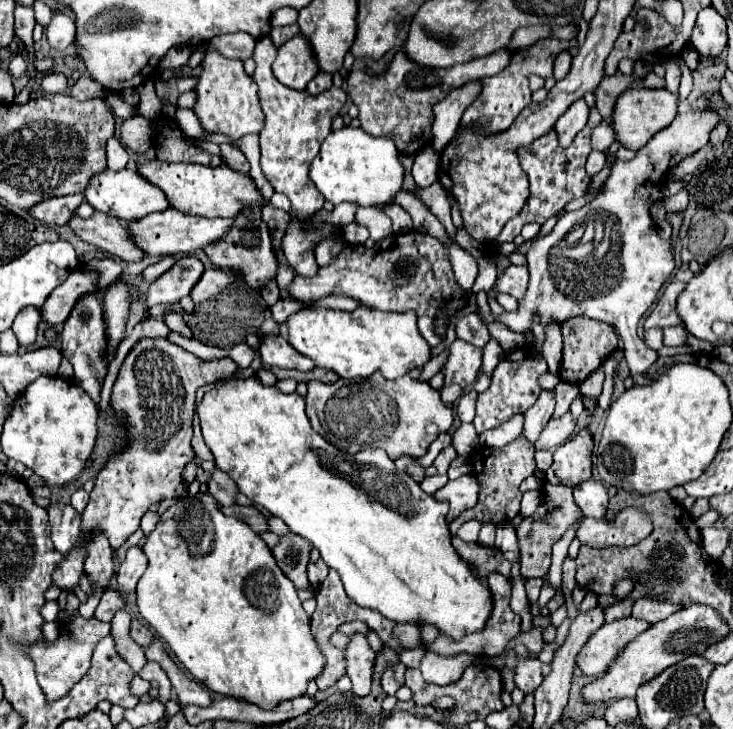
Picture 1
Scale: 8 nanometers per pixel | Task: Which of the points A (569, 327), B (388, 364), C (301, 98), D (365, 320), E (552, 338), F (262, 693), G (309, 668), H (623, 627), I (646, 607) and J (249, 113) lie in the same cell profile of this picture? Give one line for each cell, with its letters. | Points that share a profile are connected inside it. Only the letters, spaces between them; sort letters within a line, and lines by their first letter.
A
B D
C
E
F G
H
I
J

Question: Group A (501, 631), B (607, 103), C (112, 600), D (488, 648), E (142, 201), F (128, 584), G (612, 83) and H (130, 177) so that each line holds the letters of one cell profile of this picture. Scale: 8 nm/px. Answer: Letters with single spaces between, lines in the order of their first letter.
A D
B G
C
E H
F

